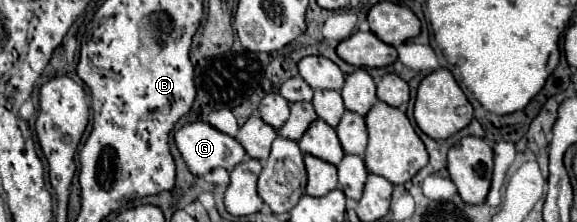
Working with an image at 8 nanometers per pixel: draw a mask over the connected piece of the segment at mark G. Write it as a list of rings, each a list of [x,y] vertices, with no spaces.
[[[197,121],[181,127],[175,133],[175,143],[189,171],[197,177],[217,167],[231,171],[245,157],[245,149],[235,137],[217,131],[205,121]]]

